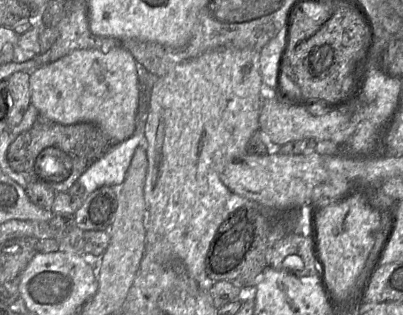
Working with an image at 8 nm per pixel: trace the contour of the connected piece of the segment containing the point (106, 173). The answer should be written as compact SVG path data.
M150 88L141 90L137 127L135 133L121 143L115 144L104 156L92 164L77 180L87 192L105 185L122 185L134 153L142 140L149 113Z

